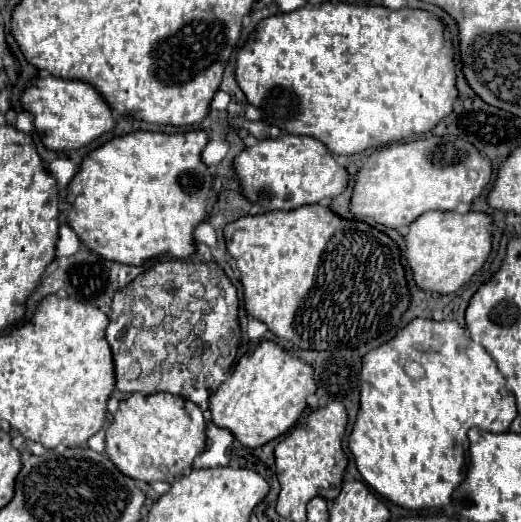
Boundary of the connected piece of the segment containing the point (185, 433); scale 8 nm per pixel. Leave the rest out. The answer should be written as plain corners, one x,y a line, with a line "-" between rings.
132,393
122,399
118,411
106,427
106,457
134,481
174,481
178,475
192,467
196,455
204,451
206,445
206,423
198,405
170,393
142,395

